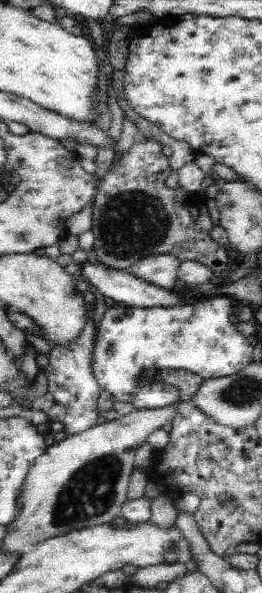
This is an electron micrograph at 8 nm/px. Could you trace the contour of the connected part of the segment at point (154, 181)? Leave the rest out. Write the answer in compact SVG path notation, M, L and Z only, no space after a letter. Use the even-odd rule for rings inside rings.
M137 135L131 148L122 156L119 164L105 173L100 183L97 183L94 195L93 225L95 241L92 251L103 266L120 269L130 269L130 266L152 255L172 255L180 261L197 261L214 271L226 270L228 253L226 247L216 243L211 237L215 226L210 218L206 199L202 192L188 192L184 188L168 187L164 184L169 175L174 175L170 168L170 157L162 154L162 145L158 141Z

